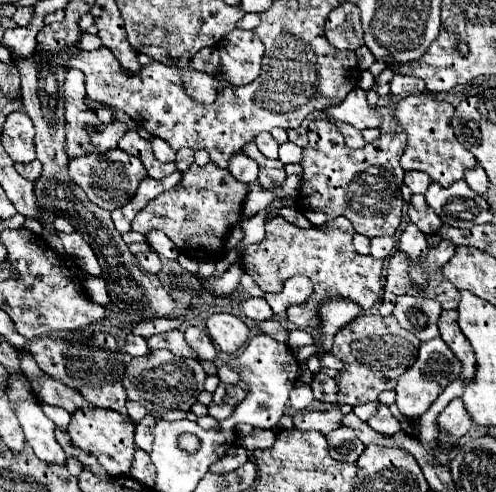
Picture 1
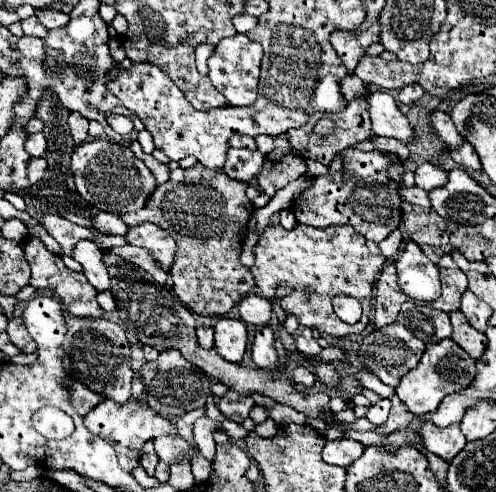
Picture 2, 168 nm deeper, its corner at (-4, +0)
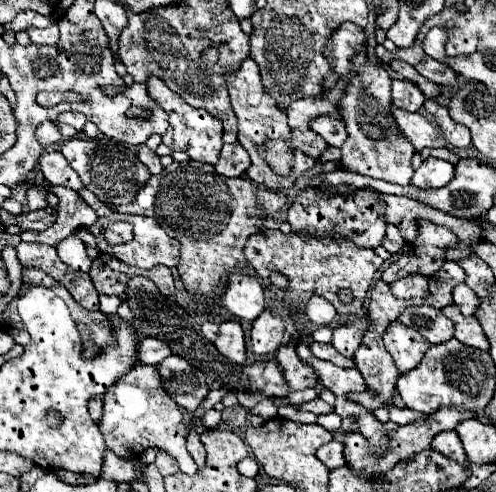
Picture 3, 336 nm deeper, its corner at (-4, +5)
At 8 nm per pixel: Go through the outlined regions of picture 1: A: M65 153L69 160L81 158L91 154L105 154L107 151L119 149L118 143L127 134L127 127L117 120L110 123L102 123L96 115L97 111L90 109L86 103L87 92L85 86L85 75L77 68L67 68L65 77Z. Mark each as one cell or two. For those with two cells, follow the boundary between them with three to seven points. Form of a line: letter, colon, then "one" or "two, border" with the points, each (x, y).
A: one

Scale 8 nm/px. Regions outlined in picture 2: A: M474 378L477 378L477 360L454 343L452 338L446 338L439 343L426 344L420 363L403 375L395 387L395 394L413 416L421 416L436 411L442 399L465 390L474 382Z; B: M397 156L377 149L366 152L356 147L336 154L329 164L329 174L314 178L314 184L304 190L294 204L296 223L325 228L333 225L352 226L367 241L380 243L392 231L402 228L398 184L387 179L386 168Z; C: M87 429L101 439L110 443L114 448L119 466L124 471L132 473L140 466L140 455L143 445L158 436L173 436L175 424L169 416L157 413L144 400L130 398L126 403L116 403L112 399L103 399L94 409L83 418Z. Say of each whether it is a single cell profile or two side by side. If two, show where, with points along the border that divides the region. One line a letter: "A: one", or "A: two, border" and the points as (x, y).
A: one
B: one
C: one

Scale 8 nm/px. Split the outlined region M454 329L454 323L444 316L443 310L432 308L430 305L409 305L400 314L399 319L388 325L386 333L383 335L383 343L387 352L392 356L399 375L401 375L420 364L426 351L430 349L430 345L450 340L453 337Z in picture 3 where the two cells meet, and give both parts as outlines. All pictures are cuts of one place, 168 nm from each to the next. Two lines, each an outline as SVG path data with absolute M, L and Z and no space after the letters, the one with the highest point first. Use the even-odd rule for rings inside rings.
M430 305L407 306L400 314L399 321L418 331L431 345L450 340L455 329L454 323L444 316L443 310Z
M399 319L388 325L383 343L392 356L399 375L416 368L431 345L418 331L403 325Z

